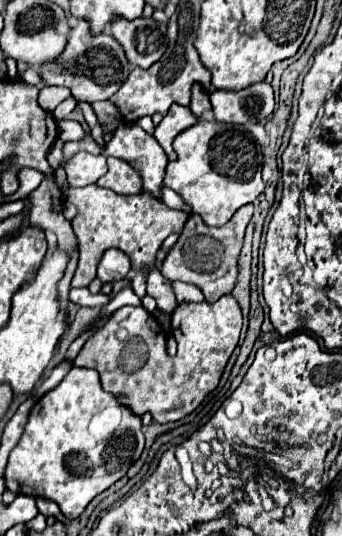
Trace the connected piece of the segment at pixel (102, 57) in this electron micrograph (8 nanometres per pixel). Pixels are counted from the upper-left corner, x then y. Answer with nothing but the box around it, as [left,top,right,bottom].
[37,21,131,103]

